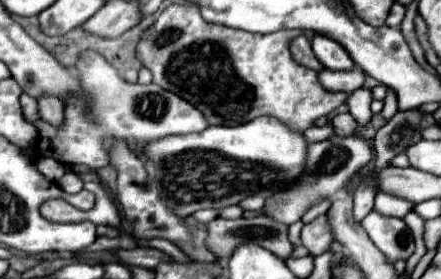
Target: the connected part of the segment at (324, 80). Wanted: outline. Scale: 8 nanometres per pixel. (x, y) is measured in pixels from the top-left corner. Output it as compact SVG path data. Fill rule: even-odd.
M356 67L354 71L328 71L328 69L318 71L318 81L328 91L352 93L362 87L364 77L366 75L364 75L364 71L360 71L360 67Z

